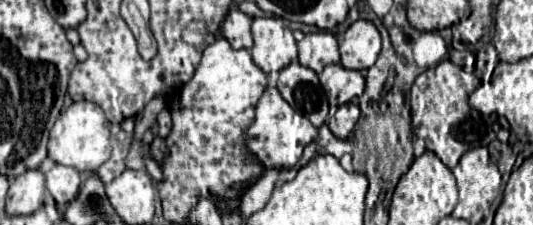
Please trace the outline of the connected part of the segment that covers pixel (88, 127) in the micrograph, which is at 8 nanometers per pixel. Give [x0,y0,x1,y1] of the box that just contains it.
[48,101,110,171]

